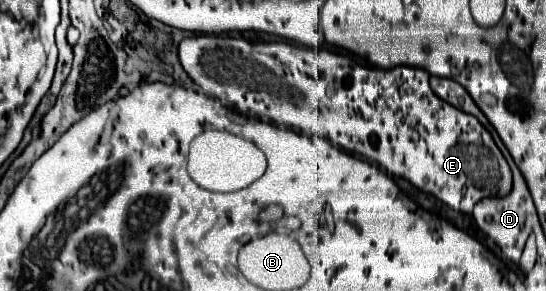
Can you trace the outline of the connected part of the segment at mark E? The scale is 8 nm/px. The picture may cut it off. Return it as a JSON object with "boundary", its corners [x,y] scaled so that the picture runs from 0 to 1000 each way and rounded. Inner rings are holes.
{"boundary":[[[416,124],[339,131],[328,151],[328,206],[364,309],[405,344],[412,364],[511,433],[588,467],[614,509],[665,536],[672,557],[745,612],[756,639],[800,674],[830,722],[859,735],[874,687],[892,674],[925,674],[936,653],[936,584],[899,460],[866,399],[815,357],[815,344],[800,344],[786,302],[786,254],[767,234],[668,234],[636,192],[603,179],[599,165],[570,172],[522,144],[460,151],[452,137]]]}

